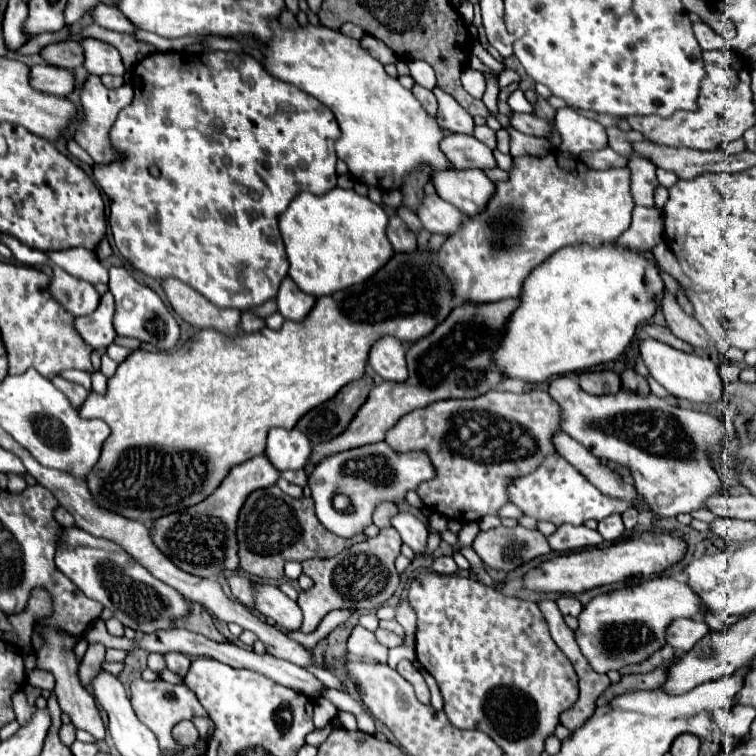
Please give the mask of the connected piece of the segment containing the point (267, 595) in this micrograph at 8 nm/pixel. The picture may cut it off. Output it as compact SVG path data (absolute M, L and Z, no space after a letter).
M254 583L254 609L286 631L300 629L302 625L302 611L298 603L288 599L276 585Z

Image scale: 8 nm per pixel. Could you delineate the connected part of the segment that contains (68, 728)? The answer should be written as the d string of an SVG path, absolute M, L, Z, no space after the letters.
M72 723L63 724L59 730L59 737L61 742L66 745L70 746L76 740L75 736L76 728Z

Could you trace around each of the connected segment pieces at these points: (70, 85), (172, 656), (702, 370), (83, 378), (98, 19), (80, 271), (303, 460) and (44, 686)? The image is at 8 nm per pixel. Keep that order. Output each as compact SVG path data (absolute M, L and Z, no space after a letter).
M36 65L30 69L30 83L36 91L48 95L66 97L74 89L74 77L70 69L50 67L50 65Z
M166 653L164 659L166 659L166 667L170 671L174 671L176 675L180 675L180 677L184 677L188 673L190 663L192 663L192 659L184 653Z
M644 339L640 343L640 355L644 359L644 365L648 367L650 375L674 397L690 399L696 403L718 403L724 395L724 383L718 373L718 365L710 359L702 359L692 353L678 351L670 345L664 345L656 339Z
M72 369L72 371L60 373L60 377L68 379L68 381L74 381L74 383L78 383L78 385L84 385L84 389L90 391L90 375L84 373L84 371L74 371L74 369Z
M96 5L96 9L92 9L92 21L104 29L112 29L118 33L132 33L136 31L136 27L114 7L114 5Z
M74 247L66 251L50 251L48 257L74 277L80 277L90 283L108 283L108 269L102 267L96 253L90 249Z
M274 427L268 433L266 455L278 471L304 469L312 455L312 445L310 439L298 429Z
M32 669L32 671L26 671L24 677L26 677L26 683L36 687L36 689L42 689L42 691L52 691L54 689L54 677L48 671Z

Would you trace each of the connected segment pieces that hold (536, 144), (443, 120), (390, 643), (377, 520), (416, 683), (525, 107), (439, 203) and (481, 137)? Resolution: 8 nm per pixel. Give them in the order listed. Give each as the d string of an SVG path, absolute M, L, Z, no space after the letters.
M506 127L510 135L510 155L520 157L520 155L546 155L550 151L550 141L544 137L532 137L524 135L512 127Z
M434 87L432 93L438 99L438 113L436 121L442 129L454 131L454 133L466 133L470 135L474 129L474 121L470 113L464 113L464 109L458 105L456 99L452 99L448 93L444 93L440 87Z
M378 629L378 631L376 631L376 637L378 637L378 641L380 641L382 645L386 645L386 647L390 647L390 649L404 643L402 637L398 637L396 633L390 633L390 631L386 631L386 629Z
M388 501L378 503L374 509L374 515L372 515L372 523L376 527L388 527L390 519L392 519L392 515L396 515L396 511L398 511L398 507L394 503L388 503Z
M400 661L398 667L396 667L396 671L398 671L408 683L412 683L418 701L422 701L422 703L430 703L430 691L428 691L428 687L426 687L424 677L420 675L420 671L416 669L414 663L410 663L410 661Z
M518 89L518 91L514 91L514 93L510 93L510 97L508 97L508 101L506 101L508 105L510 105L510 109L512 111L518 111L518 113L528 113L528 115L536 115L534 113L534 107L526 101L526 97L524 97L524 93Z
M426 195L416 211L422 227L430 233L456 233L464 215L438 195Z
M486 125L476 127L476 129L474 129L474 137L476 137L478 141L486 143L490 149L496 149L496 133L494 133L490 127L486 127Z

